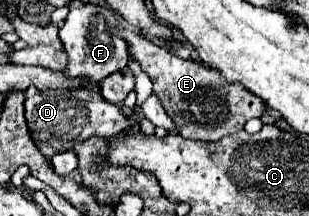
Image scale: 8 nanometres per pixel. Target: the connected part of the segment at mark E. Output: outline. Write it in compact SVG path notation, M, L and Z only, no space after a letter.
M123 24L119 32L129 42L131 58L139 60L141 68L149 74L153 92L161 100L163 108L167 110L169 118L183 138L217 142L221 140L221 136L243 130L243 124L249 118L257 118L265 112L265 102L261 98L253 96L253 92L247 92L245 86L237 82L227 82L221 72L193 60L177 58L165 46L155 46L151 40L129 30L127 24Z

